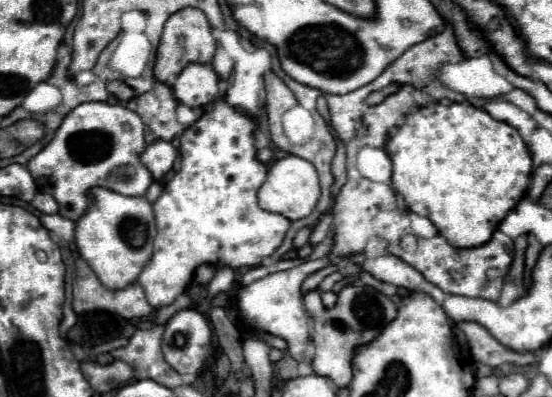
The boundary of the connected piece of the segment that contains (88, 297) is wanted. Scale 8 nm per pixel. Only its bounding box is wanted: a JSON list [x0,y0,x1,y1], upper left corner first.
[73,257,153,319]

